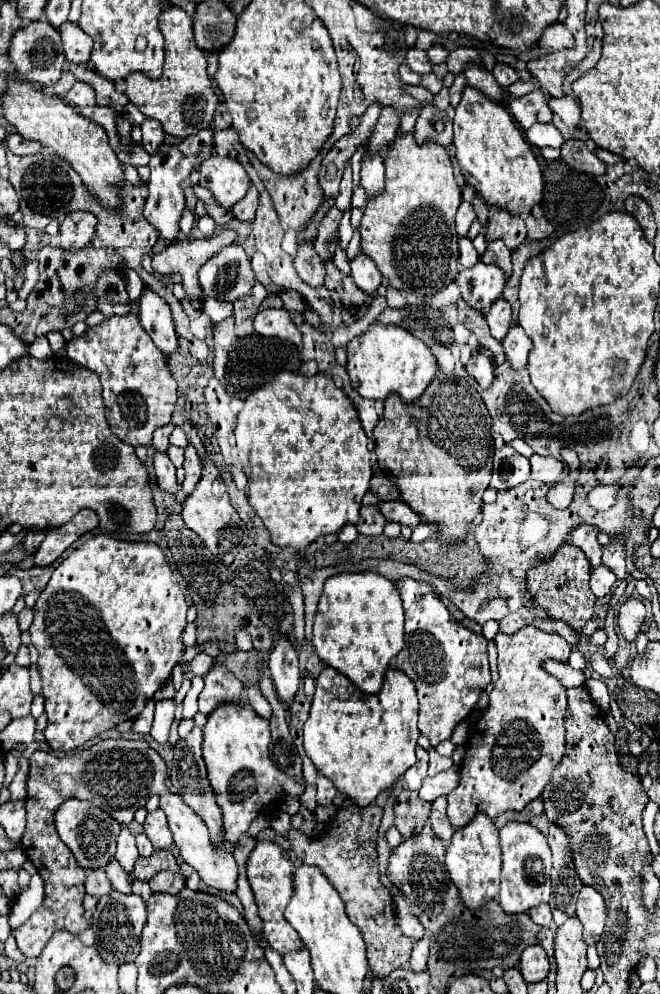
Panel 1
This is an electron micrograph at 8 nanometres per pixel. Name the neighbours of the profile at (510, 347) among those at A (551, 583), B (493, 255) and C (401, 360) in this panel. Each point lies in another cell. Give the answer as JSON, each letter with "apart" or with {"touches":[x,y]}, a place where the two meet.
{"A":"apart","B":"apart","C":"apart"}

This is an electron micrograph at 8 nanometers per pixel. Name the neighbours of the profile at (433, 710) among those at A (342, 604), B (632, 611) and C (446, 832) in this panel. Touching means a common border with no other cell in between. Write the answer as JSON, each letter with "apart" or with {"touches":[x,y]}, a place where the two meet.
{"A":{"touches":[403,635]},"B":"apart","C":"apart"}

